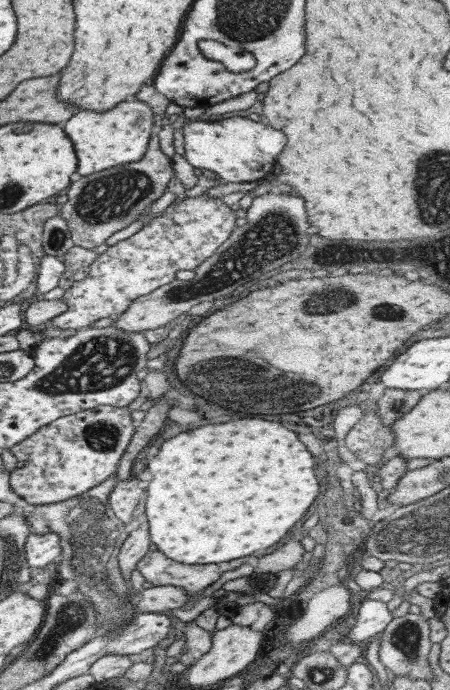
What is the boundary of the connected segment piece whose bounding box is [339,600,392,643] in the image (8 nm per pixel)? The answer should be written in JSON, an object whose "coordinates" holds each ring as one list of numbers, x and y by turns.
{"coordinates":[[363,600,363,602,354,604,353,612,355,625,347,627,344,632,339,634,339,636,344,634,345,637,349,636,351,643,378,637,392,620,386,604,379,600]]}

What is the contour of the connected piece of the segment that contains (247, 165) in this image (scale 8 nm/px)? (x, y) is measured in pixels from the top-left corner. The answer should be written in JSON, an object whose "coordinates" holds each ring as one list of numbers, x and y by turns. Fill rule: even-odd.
{"coordinates":[[233,116,219,121,190,121,182,128,185,160,192,168,205,168,219,176,222,182,253,182,266,178,272,172,277,155,285,146,285,136,265,124,261,118]]}

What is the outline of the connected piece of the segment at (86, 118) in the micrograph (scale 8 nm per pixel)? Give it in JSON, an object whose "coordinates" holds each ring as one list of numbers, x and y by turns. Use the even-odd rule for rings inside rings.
{"coordinates":[[135,98,119,102,106,111,99,113,79,110,63,126,63,132,67,132,67,138,71,140,73,150,77,154,77,174,81,176,139,160,155,131,151,107]]}

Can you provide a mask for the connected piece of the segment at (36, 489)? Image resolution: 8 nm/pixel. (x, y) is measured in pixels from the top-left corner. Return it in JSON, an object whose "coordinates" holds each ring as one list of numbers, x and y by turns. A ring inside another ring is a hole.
{"coordinates":[[102,405,62,416,52,420,45,427,38,428,26,439,10,448,16,466,8,474,11,490,27,504,34,504,38,507,39,504,55,504,73,499,77,495,82,495,86,490,97,486,115,472,119,457,123,454,125,447,129,445,135,427,129,413,131,412,126,406]]}

